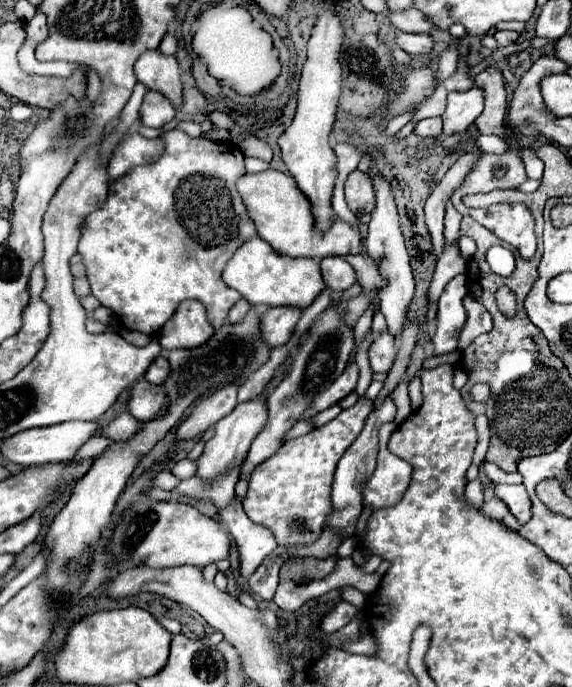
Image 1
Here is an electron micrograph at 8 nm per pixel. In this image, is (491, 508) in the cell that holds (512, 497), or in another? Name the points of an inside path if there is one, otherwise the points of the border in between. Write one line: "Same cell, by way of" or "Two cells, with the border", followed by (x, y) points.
Two cells, with the border (494, 496), (502, 499), (502, 502), (505, 503), (509, 511), (514, 515), (514, 518), (517, 519), (519, 526)

